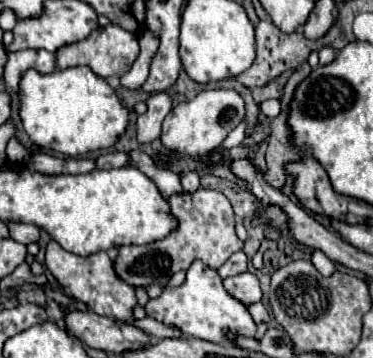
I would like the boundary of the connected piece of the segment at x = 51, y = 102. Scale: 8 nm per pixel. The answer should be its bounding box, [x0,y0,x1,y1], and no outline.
[19,67,129,157]

